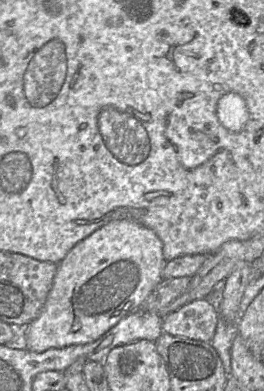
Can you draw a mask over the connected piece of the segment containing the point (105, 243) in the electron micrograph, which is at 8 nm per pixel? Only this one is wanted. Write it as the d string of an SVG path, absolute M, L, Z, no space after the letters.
M128 219L113 220L78 242L58 264L52 287L39 315L21 334L20 343L33 352L94 342L123 317L142 307L156 286L163 280L166 265L163 244L150 228Z

